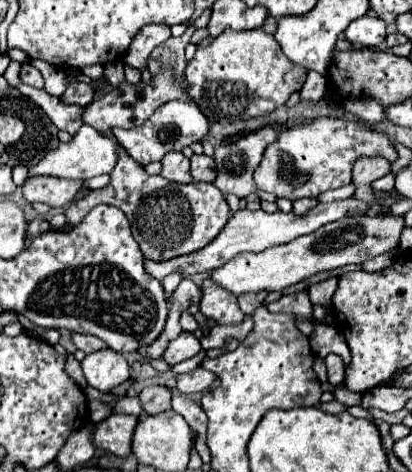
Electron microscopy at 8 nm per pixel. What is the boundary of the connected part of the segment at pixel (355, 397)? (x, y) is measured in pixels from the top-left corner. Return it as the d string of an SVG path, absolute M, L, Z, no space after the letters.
M338 385L334 391L334 397L336 397L336 401L340 401L344 405L358 405L362 399L362 393L352 393L344 385Z

